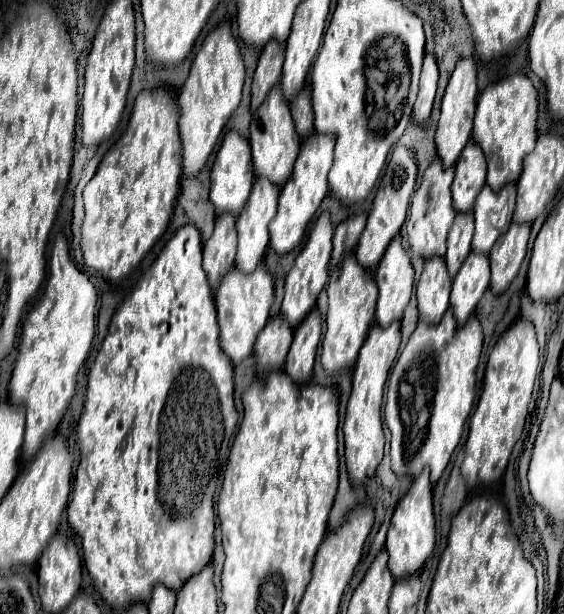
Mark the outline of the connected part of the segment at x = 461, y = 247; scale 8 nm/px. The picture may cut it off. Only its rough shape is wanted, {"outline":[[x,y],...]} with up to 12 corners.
{"outline":[[458,213],[448,235],[450,277],[470,253],[474,215]]}

